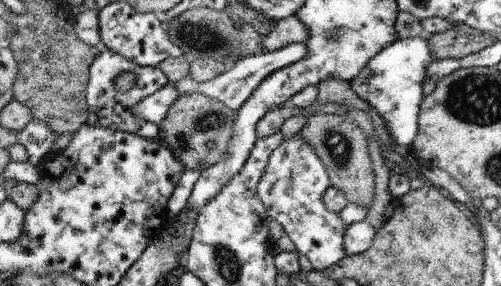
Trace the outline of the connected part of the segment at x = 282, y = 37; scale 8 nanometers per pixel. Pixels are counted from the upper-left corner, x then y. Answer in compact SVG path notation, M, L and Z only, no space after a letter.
M295 16L283 19L274 24L271 32L262 37L260 46L262 52L271 52L282 49L291 43L307 43L311 38L311 31Z

